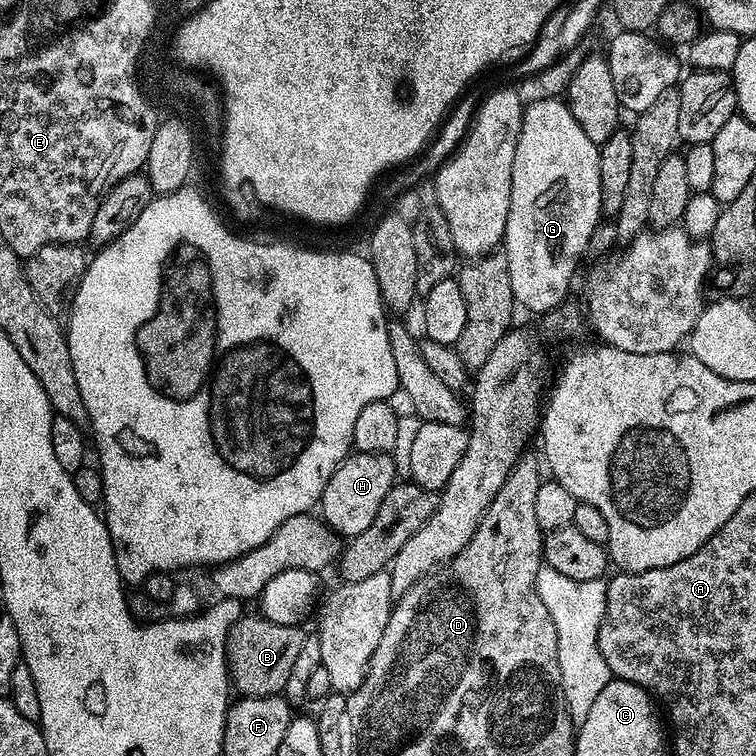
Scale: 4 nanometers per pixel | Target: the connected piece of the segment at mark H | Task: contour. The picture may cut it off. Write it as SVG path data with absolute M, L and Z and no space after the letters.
M353 451L344 457L334 474L330 474L330 482L326 482L326 490L322 490L320 495L318 512L333 532L351 538L362 534L362 530L367 530L370 522L374 522L374 514L378 514L386 494L392 492L392 486L398 480L392 459L387 452Z

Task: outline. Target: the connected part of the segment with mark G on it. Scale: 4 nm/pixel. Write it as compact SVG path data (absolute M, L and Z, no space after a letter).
M536 98L524 110L518 146L514 150L514 170L510 186L510 214L502 251L508 260L512 299L528 312L553 312L569 299L568 287L576 276L580 259L585 259L590 247L590 234L602 222L602 182L598 182L599 147L586 138L582 126L574 122L567 103L560 98Z

